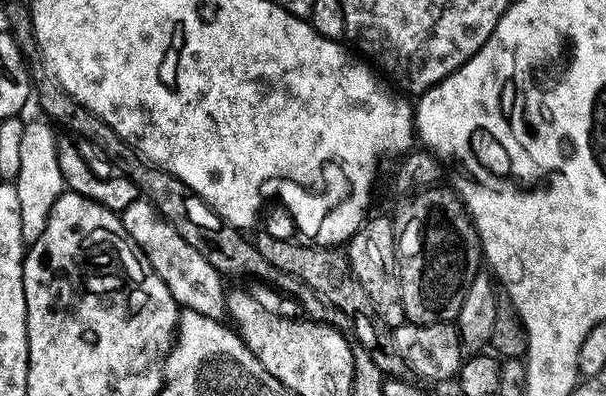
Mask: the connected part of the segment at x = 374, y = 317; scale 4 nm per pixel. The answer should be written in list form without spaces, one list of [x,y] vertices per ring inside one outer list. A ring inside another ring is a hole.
[[[261,232],[255,236],[255,243],[259,254],[263,254],[263,258],[267,258],[267,262],[271,262],[275,270],[283,270],[283,274],[291,274],[295,279],[311,286],[311,290],[315,290],[319,298],[343,310],[343,314],[351,318],[357,335],[356,343],[362,344],[369,351],[375,366],[379,366],[379,370],[385,373],[386,377],[401,378],[406,375],[406,362],[399,350],[395,350],[393,329],[387,326],[387,322],[383,322],[383,318],[379,318],[379,310],[371,306],[371,298],[367,298],[367,290],[363,290],[363,286],[355,278],[348,255],[344,251],[333,246],[314,246],[309,242],[296,244],[293,240],[272,236],[269,232]]]

